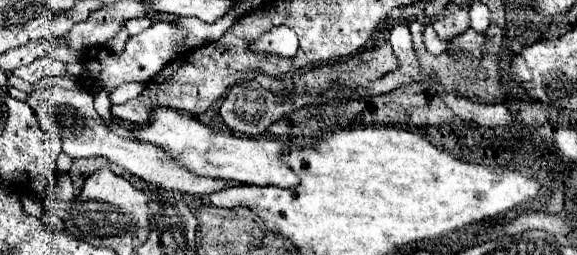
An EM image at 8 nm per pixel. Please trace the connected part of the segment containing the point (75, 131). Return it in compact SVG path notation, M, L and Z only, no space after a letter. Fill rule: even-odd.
M54 86L54 88L42 90L42 92L32 92L26 102L32 108L32 112L36 114L40 128L44 132L54 132L54 134L60 136L60 140L64 144L64 152L70 158L104 156L110 162L126 168L128 172L132 172L136 176L140 176L148 184L154 184L154 186L166 188L166 190L196 194L196 196L204 196L204 194L208 196L212 192L228 188L226 184L216 182L214 178L190 174L188 170L182 170L178 166L170 166L170 162L166 162L166 158L162 158L160 150L154 150L154 146L142 146L140 142L134 142L130 128L118 126L114 122L104 124L104 120L96 114L96 110L92 106L92 94L82 90L82 88L64 90L64 88Z

